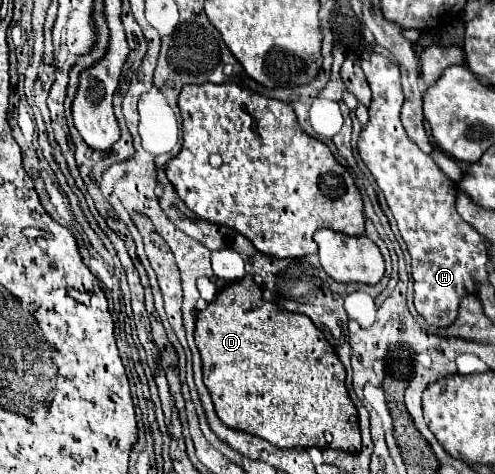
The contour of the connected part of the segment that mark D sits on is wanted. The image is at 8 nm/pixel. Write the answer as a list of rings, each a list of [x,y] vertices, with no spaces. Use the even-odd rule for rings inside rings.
[[[248,274],[244,280],[228,284],[218,300],[210,302],[196,320],[196,346],[204,362],[204,384],[210,390],[212,402],[216,394],[218,418],[242,432],[260,436],[278,448],[336,448],[344,452],[360,452],[358,412],[352,404],[344,378],[344,366],[336,350],[324,340],[324,334],[304,314],[288,312],[270,300],[264,300],[260,286]]]

